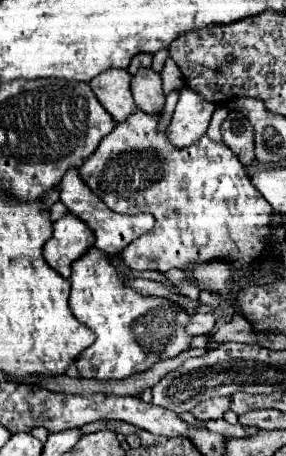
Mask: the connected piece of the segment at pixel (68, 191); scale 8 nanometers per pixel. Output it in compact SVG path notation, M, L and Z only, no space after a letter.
M70 167L70 169L64 173L64 177L62 177L62 181L58 183L58 187L60 187L60 201L68 207L70 213L76 213L82 221L86 221L86 225L88 225L90 229L94 229L94 237L96 237L94 247L100 249L100 251L104 251L104 253L108 253L108 255L116 255L120 249L124 249L126 243L132 243L132 241L138 239L140 235L148 233L148 231L154 227L154 223L156 223L156 219L154 219L152 215L148 215L148 213L118 215L118 213L110 211L110 209L100 201L100 197L96 197L96 195L88 189L88 185L82 181L82 177L80 177L80 173L78 173L76 167Z

